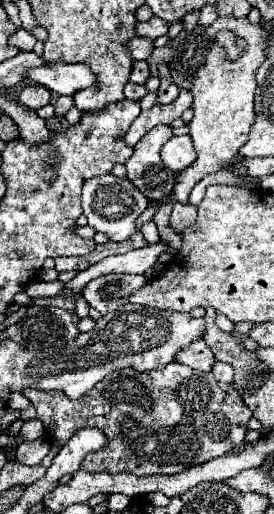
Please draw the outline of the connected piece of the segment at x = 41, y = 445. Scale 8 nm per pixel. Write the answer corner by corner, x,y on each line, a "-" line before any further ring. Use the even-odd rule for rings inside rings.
44,438
23,442
17,450
16,460
29,466
40,464
50,448
51,442

